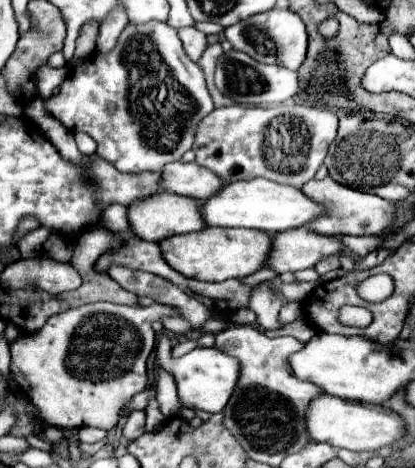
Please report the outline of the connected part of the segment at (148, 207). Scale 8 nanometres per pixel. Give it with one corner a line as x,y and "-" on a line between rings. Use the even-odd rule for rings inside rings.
157,191
145,199
133,201
127,207
127,221
129,221
129,229
143,241
159,241
169,235
189,233
189,231
197,231
197,229
205,227
205,223
201,221
201,215
199,215
197,199
181,197
181,195
167,193
167,191

